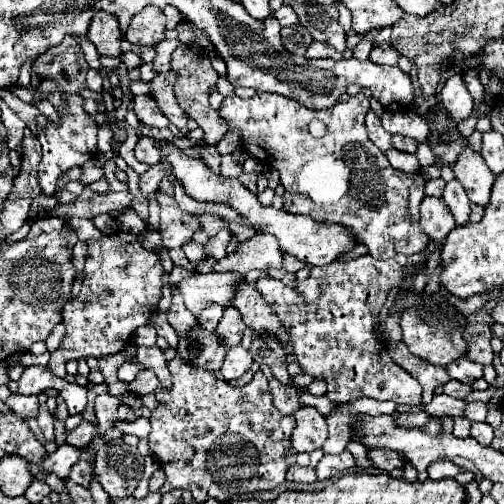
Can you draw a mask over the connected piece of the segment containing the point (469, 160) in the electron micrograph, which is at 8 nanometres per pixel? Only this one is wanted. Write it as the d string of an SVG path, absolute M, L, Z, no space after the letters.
M465 147L457 163L453 165L453 173L455 173L455 179L463 185L471 203L477 203L481 207L489 203L495 175L487 169L485 161L477 151L473 151L471 147Z

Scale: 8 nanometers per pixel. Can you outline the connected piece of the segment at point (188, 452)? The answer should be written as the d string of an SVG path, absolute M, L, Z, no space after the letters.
M179 357L169 363L169 371L173 373L173 387L169 391L163 391L159 387L155 391L155 397L163 401L163 405L153 409L153 415L149 419L151 435L147 439L151 453L159 459L161 469L167 477L165 485L161 487L161 495L183 489L191 491L195 503L205 503L207 499L225 503L243 493L275 489L285 481L287 469L295 463L291 445L293 415L277 413L267 387L267 377L263 377L261 371L255 373L253 381L245 387L231 387L205 369L185 365Z

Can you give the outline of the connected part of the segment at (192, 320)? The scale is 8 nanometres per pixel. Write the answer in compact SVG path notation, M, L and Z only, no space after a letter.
M171 287L171 291L173 291L173 303L167 311L167 321L177 331L177 335L183 337L185 333L189 333L189 329L199 329L199 321L197 317L193 317L193 313L185 309L181 301L181 293L175 287Z

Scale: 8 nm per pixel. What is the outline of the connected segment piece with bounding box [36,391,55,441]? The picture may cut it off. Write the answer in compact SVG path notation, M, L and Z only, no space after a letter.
M41 391L41 393L37 395L37 397L39 397L39 403L40 403L39 407L40 411L36 417L38 425L48 441L55 441L55 435L54 435L55 417L52 413L48 411L48 407L46 404L48 400L47 393L45 393L45 391Z

